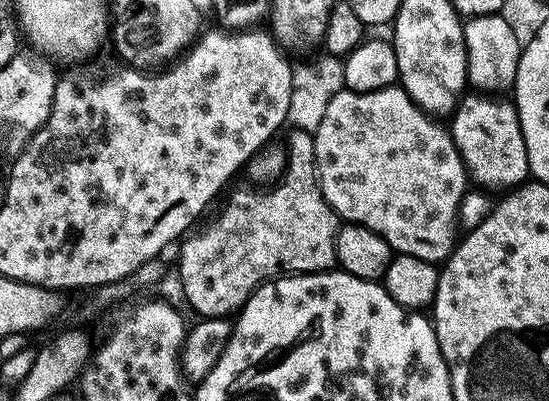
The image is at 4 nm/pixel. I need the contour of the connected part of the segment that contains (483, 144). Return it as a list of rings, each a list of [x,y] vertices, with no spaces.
[[[489,94],[469,95],[460,101],[451,116],[451,135],[465,164],[468,179],[472,183],[474,180],[477,183],[474,185],[481,190],[512,190],[526,183],[530,179],[527,142],[523,142],[516,103]]]

